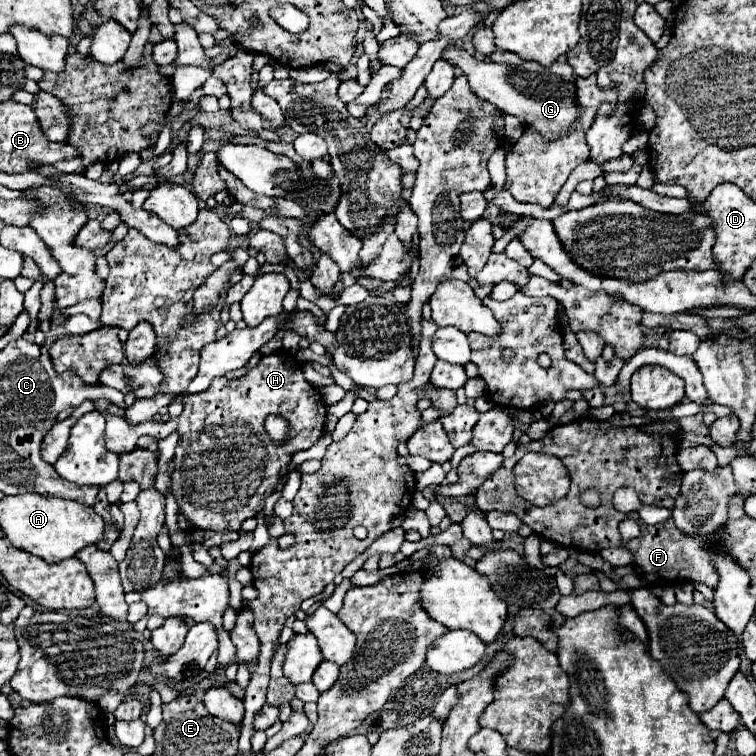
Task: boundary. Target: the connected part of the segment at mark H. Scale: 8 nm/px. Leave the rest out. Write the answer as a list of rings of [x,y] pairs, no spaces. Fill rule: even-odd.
[[[281,351],[273,355],[265,355],[257,367],[253,367],[241,379],[229,381],[227,377],[217,377],[211,381],[211,387],[203,393],[193,393],[183,397],[183,413],[167,422],[154,420],[137,423],[137,427],[129,427],[125,419],[107,415],[105,443],[107,449],[125,455],[137,447],[137,439],[143,435],[151,435],[155,439],[165,439],[171,433],[179,433],[179,443],[175,449],[175,469],[171,473],[173,485],[171,493],[177,499],[179,509],[185,513],[187,521],[197,529],[209,531],[239,531],[241,523],[249,517],[255,517],[263,509],[263,501],[275,491],[277,481],[281,479],[281,469],[291,463],[291,457],[297,451],[309,449],[321,435],[325,427],[327,407],[321,393],[309,385],[303,377],[299,361],[295,363],[293,355]],[[267,415],[281,415],[289,423],[289,443],[273,443],[265,433]]]

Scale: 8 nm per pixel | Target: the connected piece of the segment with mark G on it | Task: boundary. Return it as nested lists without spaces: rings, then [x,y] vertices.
[[[459,45],[447,47],[443,59],[463,71],[471,91],[477,97],[497,105],[503,113],[515,115],[523,125],[535,127],[545,139],[559,139],[581,115],[581,109],[575,101],[575,73],[567,63],[553,63],[551,67],[543,67],[533,61],[521,63],[517,67],[485,63],[463,51]]]

